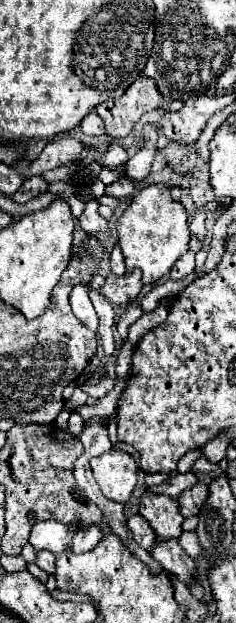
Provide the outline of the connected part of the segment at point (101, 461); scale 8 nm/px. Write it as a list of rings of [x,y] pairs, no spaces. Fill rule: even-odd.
[[[109,450],[91,460],[93,478],[105,498],[125,504],[137,484],[139,466],[135,458],[123,450]]]

